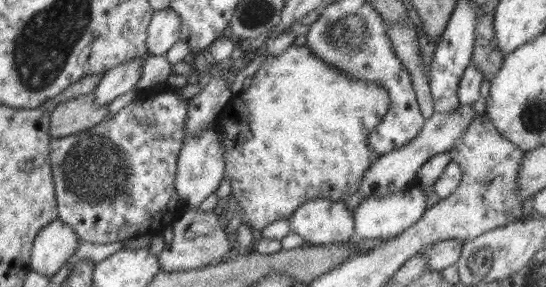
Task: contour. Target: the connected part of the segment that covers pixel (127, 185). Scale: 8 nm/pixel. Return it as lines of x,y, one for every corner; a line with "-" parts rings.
157,85
148,90
140,90
135,98
125,107
116,111
111,117
105,116
96,126
88,130
79,132
77,135
63,138
52,138
49,141
49,163
51,163
51,175
54,181
56,203
58,205
58,219
64,221
78,235
78,239
89,241
89,243
115,243
115,241
128,240
140,237
143,234
157,235
167,227
173,226
175,220
184,213
184,203
179,197
179,192
175,189
177,159
184,143
184,129
188,116
188,100
179,97
175,93
174,87
167,87
161,90

